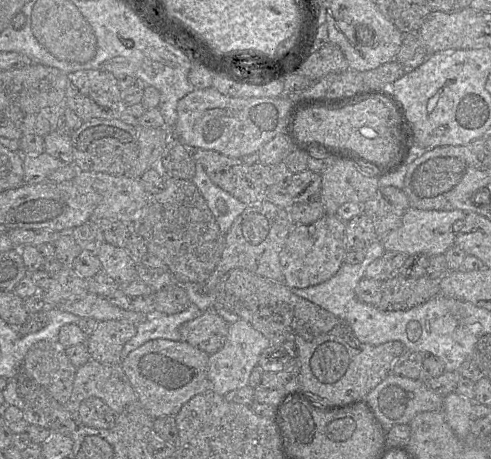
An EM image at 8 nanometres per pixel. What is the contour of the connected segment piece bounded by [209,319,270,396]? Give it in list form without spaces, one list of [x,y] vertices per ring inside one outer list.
[[[238,319],[229,325],[228,336],[221,349],[209,355],[210,390],[224,396],[226,393],[248,385],[249,376],[262,352],[270,341],[244,320]]]

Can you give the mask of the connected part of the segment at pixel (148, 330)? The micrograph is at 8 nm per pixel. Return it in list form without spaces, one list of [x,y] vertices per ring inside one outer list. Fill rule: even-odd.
[[[194,305],[177,314],[153,314],[145,317],[137,324],[137,332],[123,347],[121,360],[125,359],[128,354],[154,339],[165,339],[171,341],[181,341],[179,333],[180,326],[192,319],[198,317],[202,312]]]

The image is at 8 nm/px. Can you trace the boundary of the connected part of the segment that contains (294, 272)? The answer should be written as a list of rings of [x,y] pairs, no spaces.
[[[324,214],[311,224],[292,224],[280,254],[283,283],[289,288],[307,288],[331,278],[346,254],[345,224],[337,215]]]

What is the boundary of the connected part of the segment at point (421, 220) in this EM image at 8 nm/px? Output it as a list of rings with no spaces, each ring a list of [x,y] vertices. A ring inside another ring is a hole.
[[[409,207],[400,225],[378,240],[381,241],[385,251],[398,251],[406,256],[424,254],[431,257],[445,254],[455,245],[456,228],[464,220],[466,213],[468,212],[462,210],[421,210]]]

